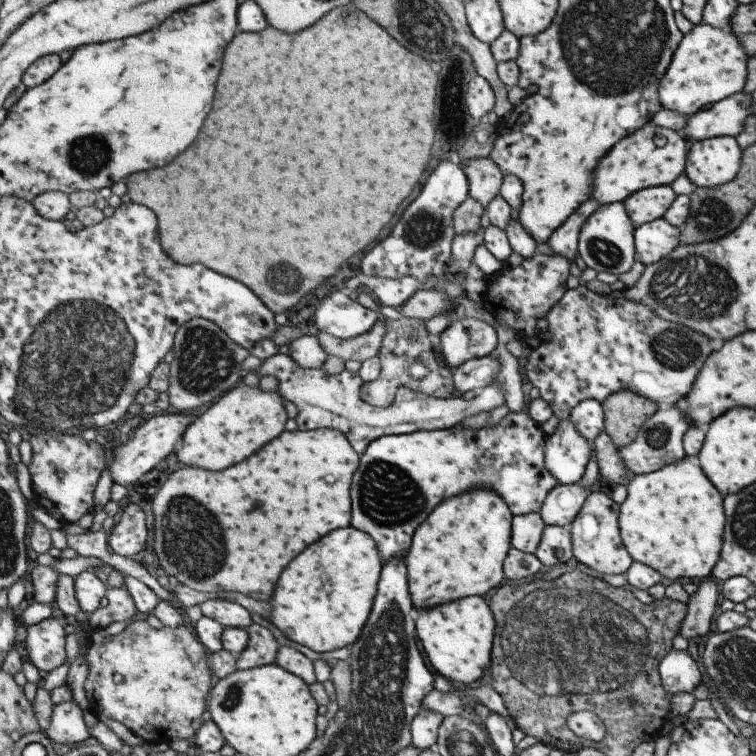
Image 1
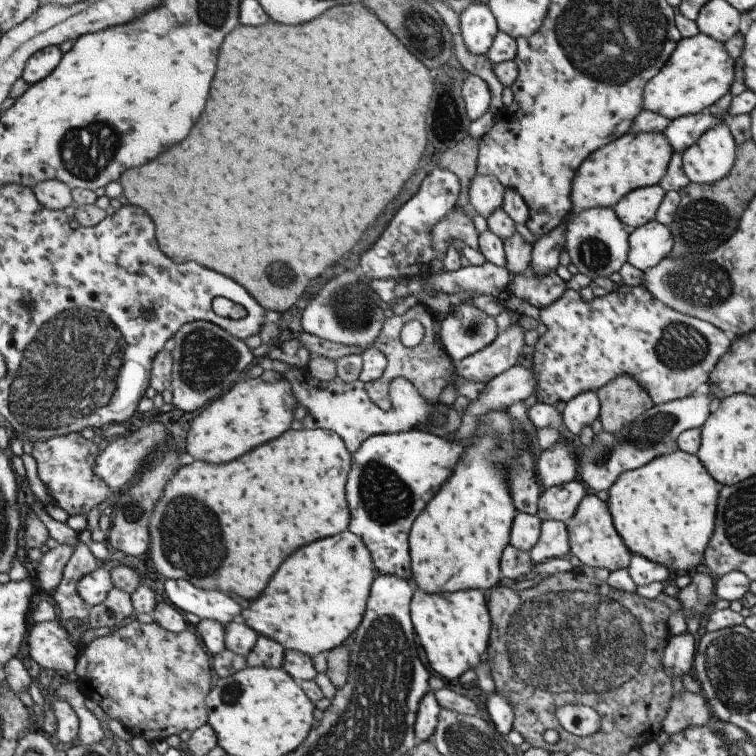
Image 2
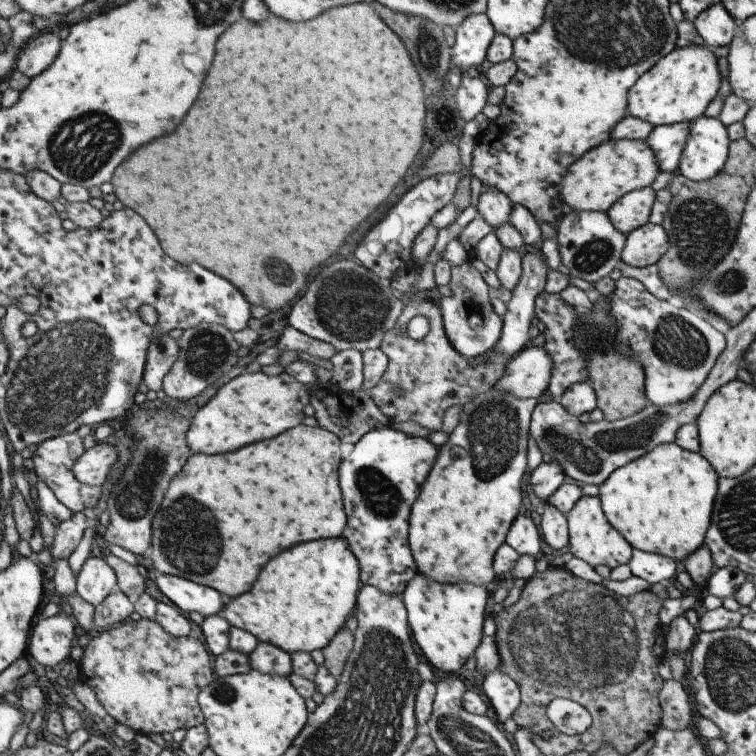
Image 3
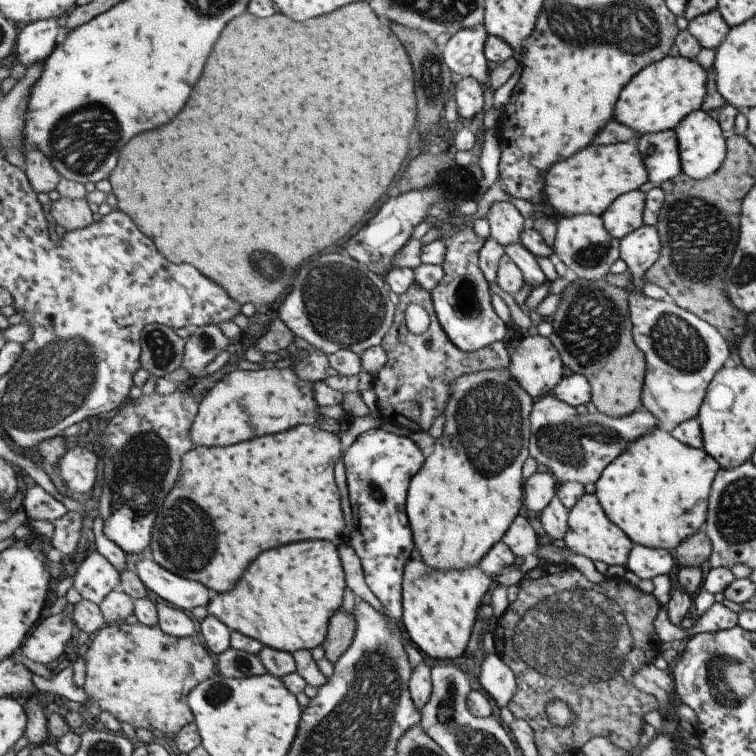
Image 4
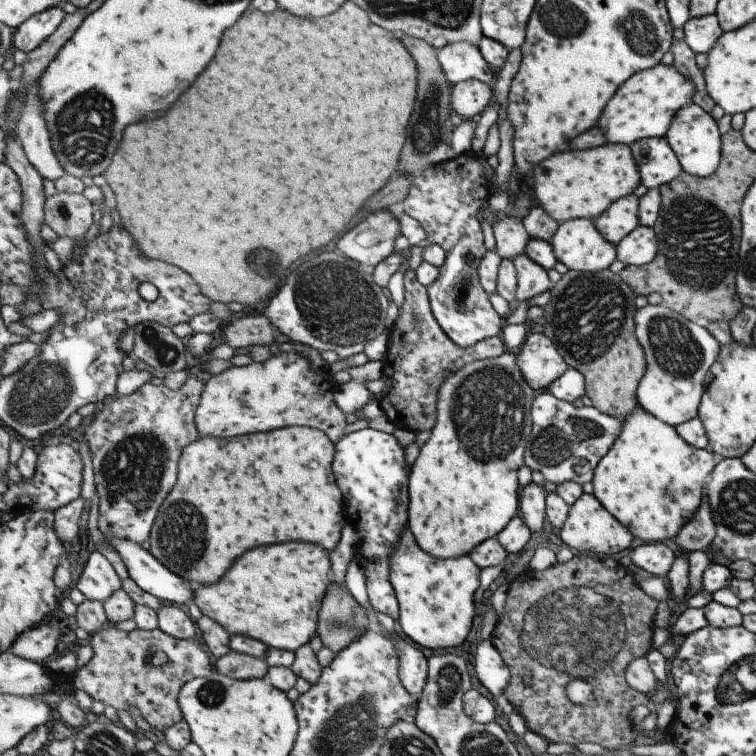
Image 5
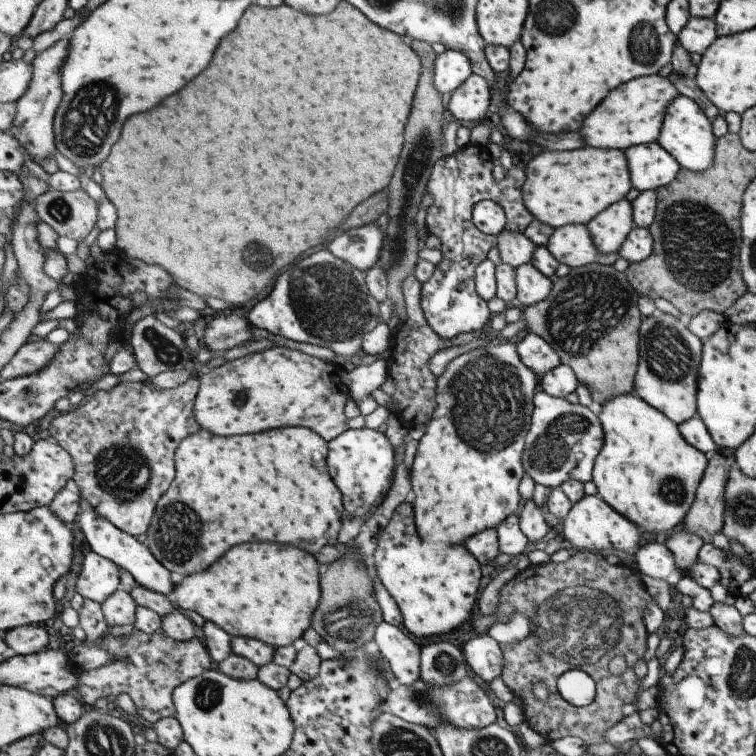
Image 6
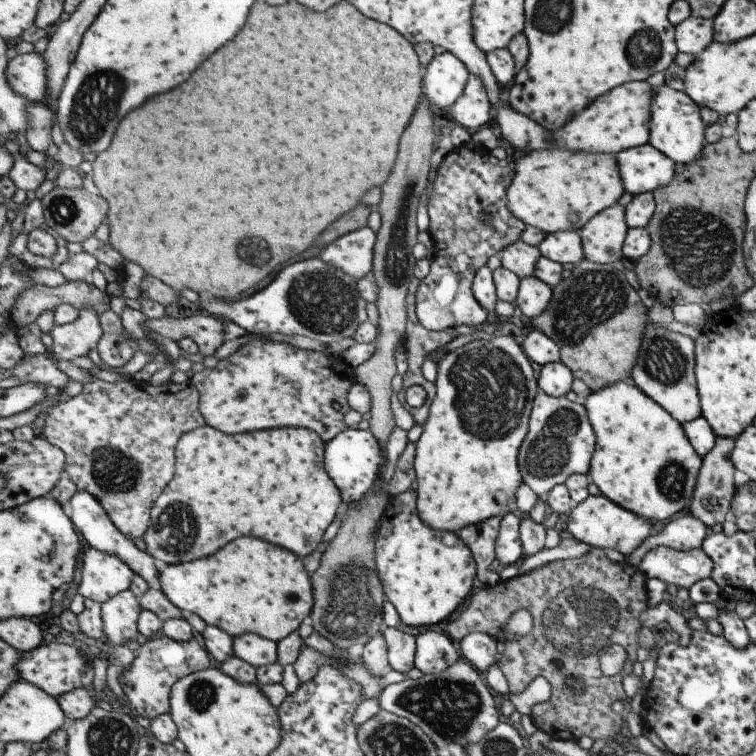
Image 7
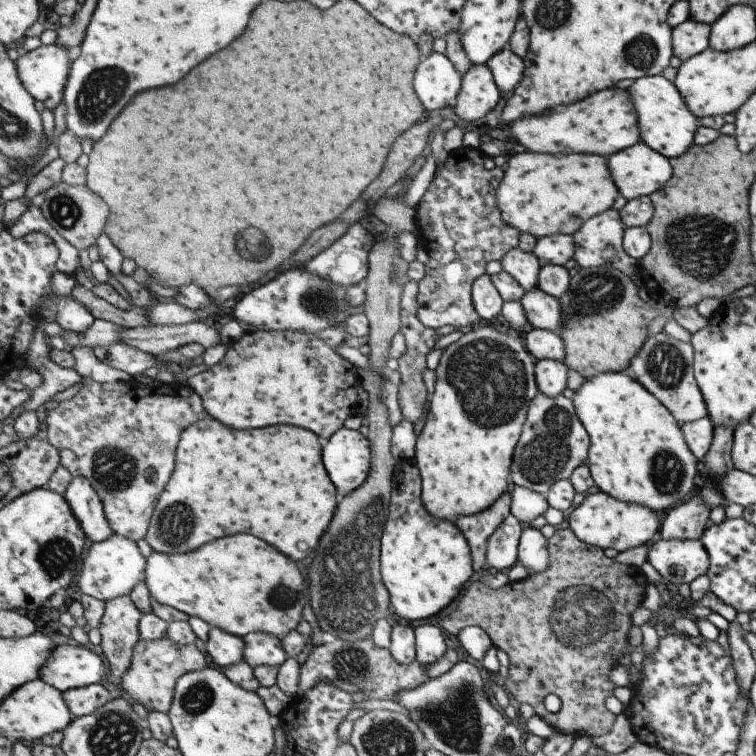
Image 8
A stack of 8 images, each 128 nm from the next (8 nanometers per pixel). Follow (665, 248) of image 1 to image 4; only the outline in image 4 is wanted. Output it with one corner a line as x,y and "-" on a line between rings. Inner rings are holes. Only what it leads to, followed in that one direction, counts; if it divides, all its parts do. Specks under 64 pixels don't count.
647,224
636,228
621,239
621,252
619,258
625,262
626,270
631,275
631,285
639,289
642,274
657,262
661,254
658,230

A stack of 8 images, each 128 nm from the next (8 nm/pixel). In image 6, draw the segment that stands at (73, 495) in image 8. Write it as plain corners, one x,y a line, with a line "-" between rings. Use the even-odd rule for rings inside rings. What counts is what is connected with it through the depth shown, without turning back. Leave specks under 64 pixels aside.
95,509
81,510
78,523
86,537
89,549
107,557
109,560
115,561
115,564
118,564
121,569
125,568
125,570
131,572
139,585
143,585
145,588
153,590
153,592
159,592
159,594
164,594
168,597
174,594
176,584
171,580
172,572
151,552
148,546
143,546
141,542
137,541
137,538
111,524
110,520
103,518

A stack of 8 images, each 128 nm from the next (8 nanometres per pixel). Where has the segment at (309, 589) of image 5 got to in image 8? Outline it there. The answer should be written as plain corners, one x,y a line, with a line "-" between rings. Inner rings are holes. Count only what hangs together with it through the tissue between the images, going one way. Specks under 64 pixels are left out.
251,534
221,538
187,554
161,554
153,551
146,561
146,584
157,602
173,606
189,616
197,616
210,627
221,628
235,636
245,637
254,632
266,632
283,639
299,626
303,620
303,610
310,602
305,582
307,578
303,578
297,564
265,540

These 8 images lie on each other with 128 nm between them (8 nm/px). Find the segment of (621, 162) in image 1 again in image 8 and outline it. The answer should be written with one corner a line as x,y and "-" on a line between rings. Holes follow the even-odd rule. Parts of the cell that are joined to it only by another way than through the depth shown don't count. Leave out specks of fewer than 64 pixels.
525,151
507,158
505,170
502,187
497,190
503,220
519,228
522,233
529,232
538,239
559,234
574,235
587,220
613,208
620,196
618,185
611,176
610,161
601,155
573,153
549,156

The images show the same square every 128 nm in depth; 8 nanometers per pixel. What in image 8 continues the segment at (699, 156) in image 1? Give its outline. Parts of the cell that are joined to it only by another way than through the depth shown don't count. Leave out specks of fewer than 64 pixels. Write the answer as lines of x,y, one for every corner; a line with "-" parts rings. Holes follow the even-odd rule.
662,74
642,76
633,80
626,90
630,93
635,112
638,114
640,141
655,152
662,153
664,157
677,159
678,156
683,156
687,148
694,144
693,136
699,124
698,119
687,110
682,94
672,81
668,81

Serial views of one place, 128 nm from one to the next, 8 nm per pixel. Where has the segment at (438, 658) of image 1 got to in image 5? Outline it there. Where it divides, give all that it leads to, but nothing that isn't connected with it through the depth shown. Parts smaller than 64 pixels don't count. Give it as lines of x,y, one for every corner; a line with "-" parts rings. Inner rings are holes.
407,527
401,540
399,540
399,544
397,544
397,548
395,548
395,554
391,556
391,584
394,585
395,592
398,594
400,627
412,642
416,642
424,648
435,650
455,648
467,640
476,617
476,607
473,606
475,604
475,592
479,590
479,584
481,584
481,568
475,564
471,555
453,559
435,558
419,546
413,531

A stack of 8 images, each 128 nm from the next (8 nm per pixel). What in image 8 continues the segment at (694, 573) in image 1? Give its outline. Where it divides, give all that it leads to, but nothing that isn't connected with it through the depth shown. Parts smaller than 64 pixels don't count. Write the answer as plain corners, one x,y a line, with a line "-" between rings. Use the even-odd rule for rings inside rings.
621,372
599,374
574,392
572,396
579,420
591,436
590,458
587,460
596,486
625,504
638,504
655,512
665,513
683,503
694,493
700,475
700,463
689,452
682,436
681,425
674,415
638,380

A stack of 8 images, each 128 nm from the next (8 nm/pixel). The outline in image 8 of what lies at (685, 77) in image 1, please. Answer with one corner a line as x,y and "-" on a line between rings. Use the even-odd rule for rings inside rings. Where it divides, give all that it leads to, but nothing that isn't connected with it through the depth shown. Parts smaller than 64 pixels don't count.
611,88
589,96
581,102
557,109
543,116
525,116
508,124
509,138
514,138
527,151
543,154
591,154
608,157
633,147
641,139
638,114
627,90

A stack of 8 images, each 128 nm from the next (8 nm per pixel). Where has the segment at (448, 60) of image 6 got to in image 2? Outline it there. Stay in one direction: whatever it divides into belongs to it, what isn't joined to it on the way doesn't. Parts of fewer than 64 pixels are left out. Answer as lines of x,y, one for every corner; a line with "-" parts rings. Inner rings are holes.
475,2
461,13
461,34
475,56
488,54
499,31
499,20
485,2

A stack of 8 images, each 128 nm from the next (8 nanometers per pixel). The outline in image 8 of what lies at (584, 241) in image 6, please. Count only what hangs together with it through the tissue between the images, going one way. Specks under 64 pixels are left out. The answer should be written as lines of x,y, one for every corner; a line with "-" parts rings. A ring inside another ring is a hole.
559,234
538,239
534,253
543,265
563,265
574,258
577,248
574,235

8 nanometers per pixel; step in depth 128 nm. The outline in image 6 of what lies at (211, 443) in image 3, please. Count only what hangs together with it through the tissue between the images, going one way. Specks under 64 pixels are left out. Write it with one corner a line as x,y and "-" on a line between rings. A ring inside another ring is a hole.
273,346
262,352
227,361
201,375
199,379
202,387
194,406
195,418
203,429
224,437
257,434
273,428
309,427
331,442
349,428
345,414
349,394
341,379
344,373
343,368
333,361
325,362
299,350

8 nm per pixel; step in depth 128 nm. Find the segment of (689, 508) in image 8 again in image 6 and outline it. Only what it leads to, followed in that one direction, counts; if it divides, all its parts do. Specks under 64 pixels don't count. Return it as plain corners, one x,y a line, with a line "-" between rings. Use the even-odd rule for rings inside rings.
678,528
663,543
673,555
675,566
679,570
687,570
696,561
698,550
703,542
699,536

